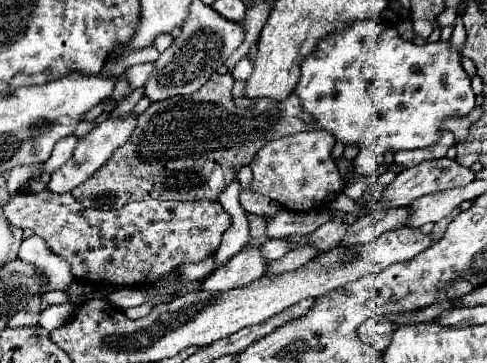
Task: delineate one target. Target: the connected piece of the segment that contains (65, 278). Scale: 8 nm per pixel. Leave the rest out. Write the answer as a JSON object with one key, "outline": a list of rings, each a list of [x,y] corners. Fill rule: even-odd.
{"outline":[[[32,236],[22,242],[20,246],[20,260],[32,264],[38,270],[38,276],[46,278],[42,292],[52,290],[66,290],[74,280],[70,262],[62,256],[54,254],[40,236]]]}

